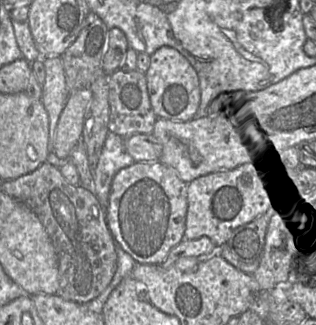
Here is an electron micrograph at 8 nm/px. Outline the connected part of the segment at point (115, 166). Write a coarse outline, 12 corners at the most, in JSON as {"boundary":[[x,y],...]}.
{"boundary":[[109,132],[96,166],[92,190],[106,208],[116,173],[135,160],[125,138]]}

